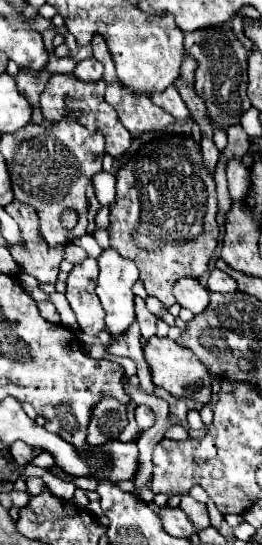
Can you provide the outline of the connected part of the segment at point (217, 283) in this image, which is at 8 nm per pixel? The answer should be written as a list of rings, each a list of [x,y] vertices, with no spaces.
[[[213,269],[209,279],[207,279],[207,289],[209,291],[221,291],[221,293],[235,293],[237,291],[237,281],[221,269]]]

